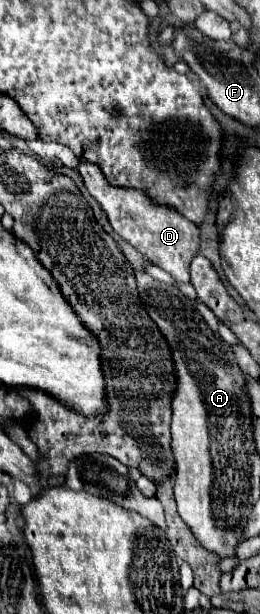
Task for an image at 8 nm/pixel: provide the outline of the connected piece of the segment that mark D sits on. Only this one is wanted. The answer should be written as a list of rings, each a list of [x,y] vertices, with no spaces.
[[[80,161],[77,167],[89,193],[101,203],[111,227],[129,241],[135,249],[139,249],[153,265],[165,269],[179,283],[189,283],[189,265],[193,257],[199,253],[199,229],[195,223],[185,219],[175,209],[157,205],[145,193],[137,189],[121,189],[107,183],[101,169],[94,163]]]

